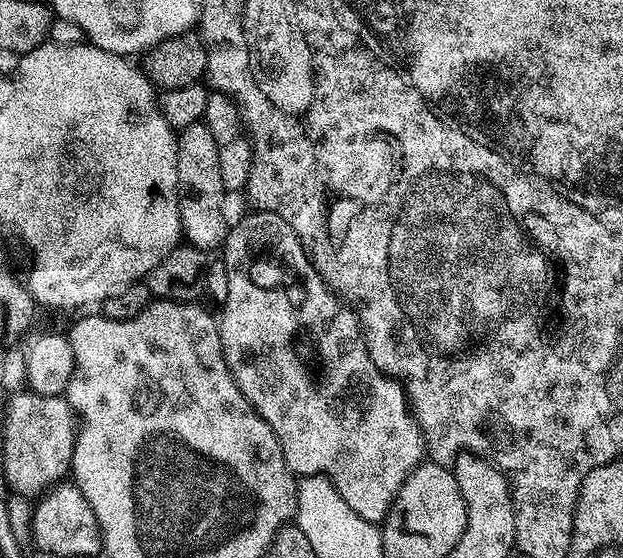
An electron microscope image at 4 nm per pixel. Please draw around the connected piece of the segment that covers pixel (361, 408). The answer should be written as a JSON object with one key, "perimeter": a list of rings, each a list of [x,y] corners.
{"perimeter":[[[255,209],[250,213],[254,214],[240,219],[235,226],[233,223],[229,227],[226,241],[220,250],[220,261],[224,263],[228,272],[228,296],[220,306],[222,318],[220,314],[217,319],[224,360],[250,407],[266,421],[268,428],[272,428],[288,469],[298,476],[326,475],[333,482],[340,496],[343,497],[344,503],[348,504],[348,508],[352,508],[353,512],[368,522],[381,523],[385,519],[386,513],[390,511],[398,489],[404,484],[406,477],[420,465],[426,454],[426,439],[422,436],[422,429],[418,427],[418,421],[410,412],[406,401],[406,391],[402,389],[401,382],[395,378],[387,378],[385,372],[376,368],[376,364],[370,358],[370,353],[366,348],[366,339],[362,337],[362,327],[357,313],[327,286],[325,280],[315,270],[307,269],[307,274],[302,275],[286,274],[285,268],[278,266],[277,260],[272,255],[261,254],[262,246],[286,246],[292,242],[291,235],[287,233],[290,230],[288,220],[284,220],[276,212],[268,212],[267,210]]]}

